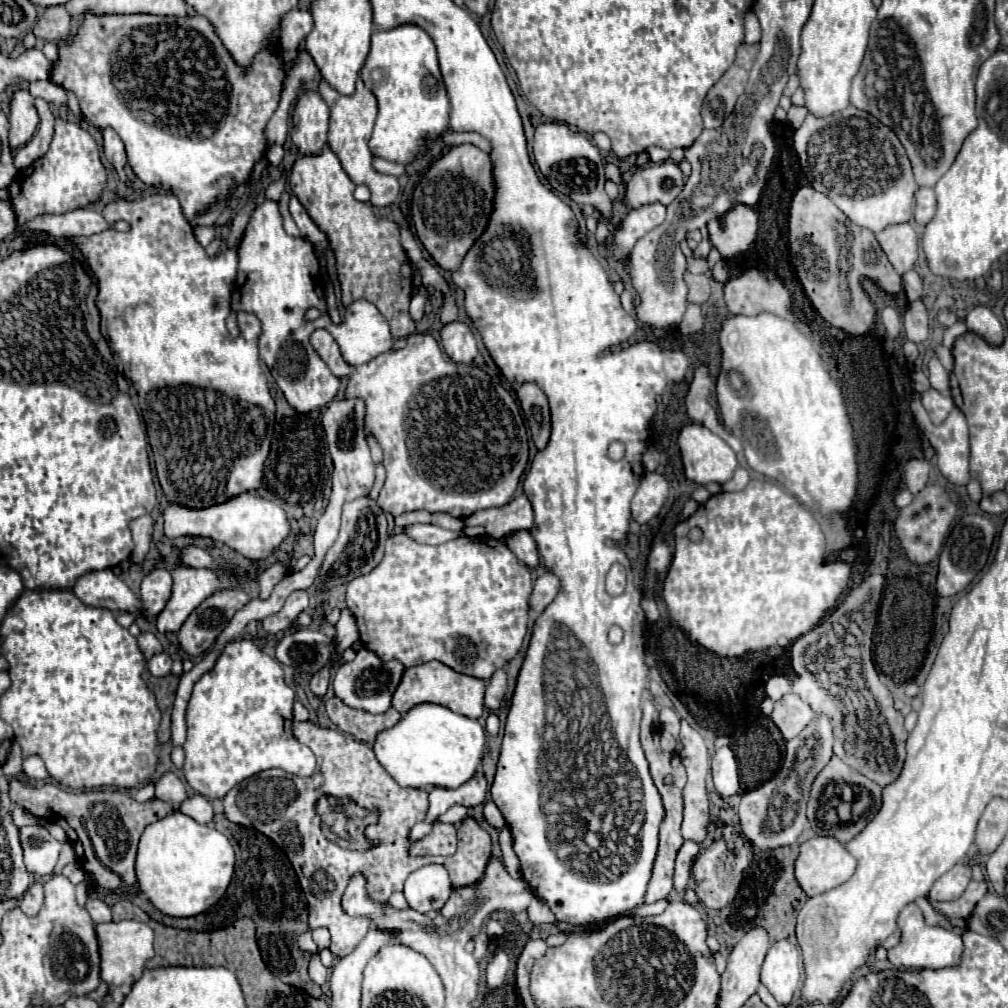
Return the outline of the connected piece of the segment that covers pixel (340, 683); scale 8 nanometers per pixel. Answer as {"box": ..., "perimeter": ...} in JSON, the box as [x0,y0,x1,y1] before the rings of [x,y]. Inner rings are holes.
{"box":[333,648,405,714],"perimeter":[[[361,648],[355,660],[339,664],[333,680],[333,690],[335,690],[335,696],[341,698],[351,708],[361,708],[371,714],[381,714],[391,706],[391,698],[403,678],[403,672],[405,672],[405,666],[399,660],[381,662],[381,658],[375,652]]]}

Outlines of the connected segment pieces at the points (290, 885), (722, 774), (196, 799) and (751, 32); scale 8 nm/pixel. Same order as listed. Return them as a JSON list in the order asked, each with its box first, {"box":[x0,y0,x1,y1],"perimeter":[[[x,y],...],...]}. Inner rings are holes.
[{"box":[129,814,321,998],"perimeter":[[[223,814],[215,816],[215,828],[221,834],[225,834],[229,838],[229,842],[233,844],[237,862],[235,862],[235,876],[233,876],[225,896],[213,908],[209,908],[203,914],[191,916],[191,918],[171,918],[171,916],[161,914],[143,894],[133,894],[133,896],[129,896],[129,900],[135,906],[139,906],[141,910],[145,910],[153,920],[157,920],[165,926],[173,926],[173,928],[183,926],[185,930],[195,930],[195,932],[221,930],[221,928],[227,928],[229,924],[233,924],[237,918],[243,918],[243,916],[251,918],[257,926],[261,958],[267,964],[267,968],[279,980],[305,990],[313,998],[319,998],[321,988],[307,976],[307,964],[309,964],[311,954],[301,952],[295,942],[299,936],[299,930],[309,928],[307,926],[307,900],[305,900],[305,894],[299,886],[295,870],[293,870],[291,862],[287,860],[285,852],[277,844],[273,844],[267,836],[257,832],[255,828],[231,824]]]},{"box":[713,748,740,796],"perimeter":[[[719,748],[713,754],[713,782],[715,790],[721,796],[733,796],[740,793],[738,761],[731,748]]]},{"box":[179,794,213,824],"perimeter":[[[199,794],[187,798],[183,802],[183,806],[179,808],[183,814],[191,816],[193,820],[197,820],[199,824],[211,824],[213,822],[213,808],[211,808],[211,802]]]},{"box":[745,12,761,44],"perimeter":[[[749,12],[747,18],[745,18],[745,42],[747,42],[747,44],[757,44],[759,40],[761,40],[759,20],[755,18],[753,12]]]}]

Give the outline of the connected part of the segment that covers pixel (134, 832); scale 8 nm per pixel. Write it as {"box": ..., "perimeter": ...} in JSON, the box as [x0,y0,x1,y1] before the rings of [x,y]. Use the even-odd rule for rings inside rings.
{"box":[9,780,173,892],"perimeter":[[[9,780],[9,796],[15,804],[25,808],[33,816],[41,818],[43,822],[49,822],[49,818],[51,818],[53,822],[63,826],[69,836],[69,842],[75,850],[77,862],[83,866],[85,872],[91,874],[91,878],[95,880],[95,884],[99,888],[111,890],[111,892],[121,886],[121,880],[125,886],[133,886],[137,882],[135,880],[135,854],[137,854],[139,836],[143,834],[147,824],[153,824],[173,812],[171,806],[167,806],[165,802],[159,802],[155,798],[139,804],[131,796],[117,792],[117,790],[65,792],[55,784],[43,784],[41,788],[35,788],[35,786],[23,784],[19,780]],[[91,842],[93,842],[93,846],[91,846]],[[93,848],[95,848],[95,852],[93,852]]]}

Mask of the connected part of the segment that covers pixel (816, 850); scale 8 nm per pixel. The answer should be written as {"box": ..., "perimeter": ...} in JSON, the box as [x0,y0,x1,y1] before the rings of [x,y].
{"box":[795,836,857,896],"perimeter":[[[815,836],[801,844],[799,858],[795,862],[795,878],[807,896],[817,896],[845,884],[857,868],[857,860],[847,852],[845,844],[833,836]]]}

